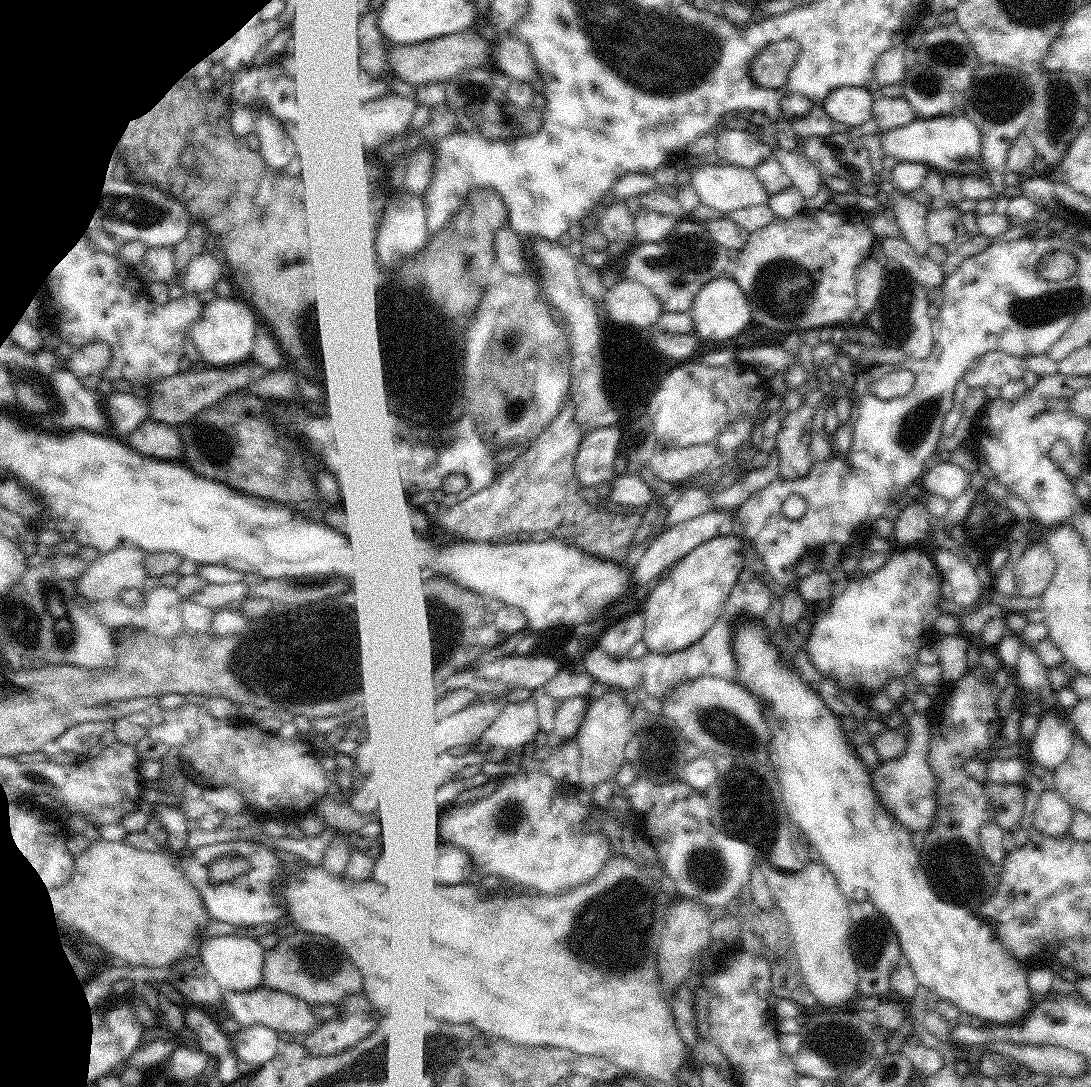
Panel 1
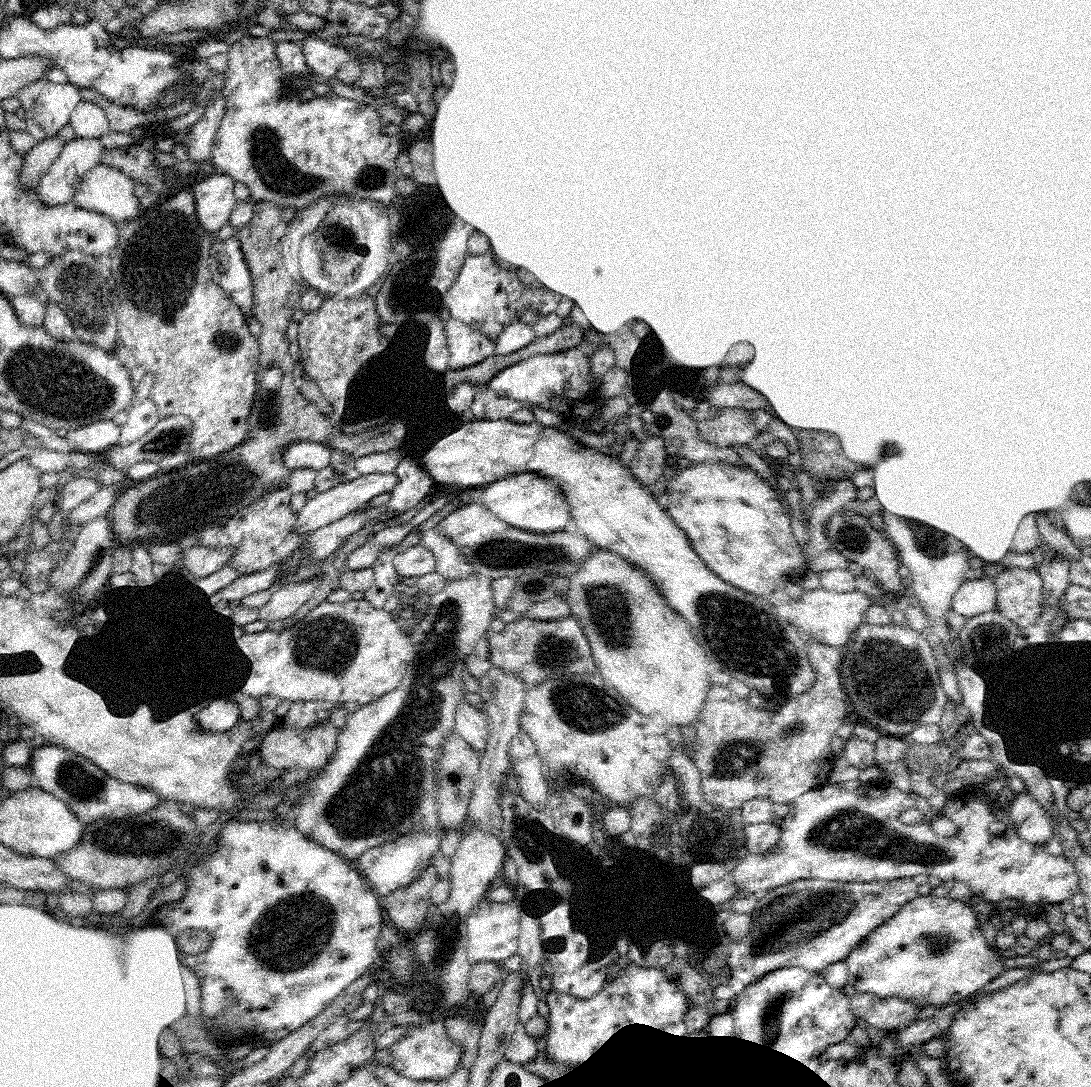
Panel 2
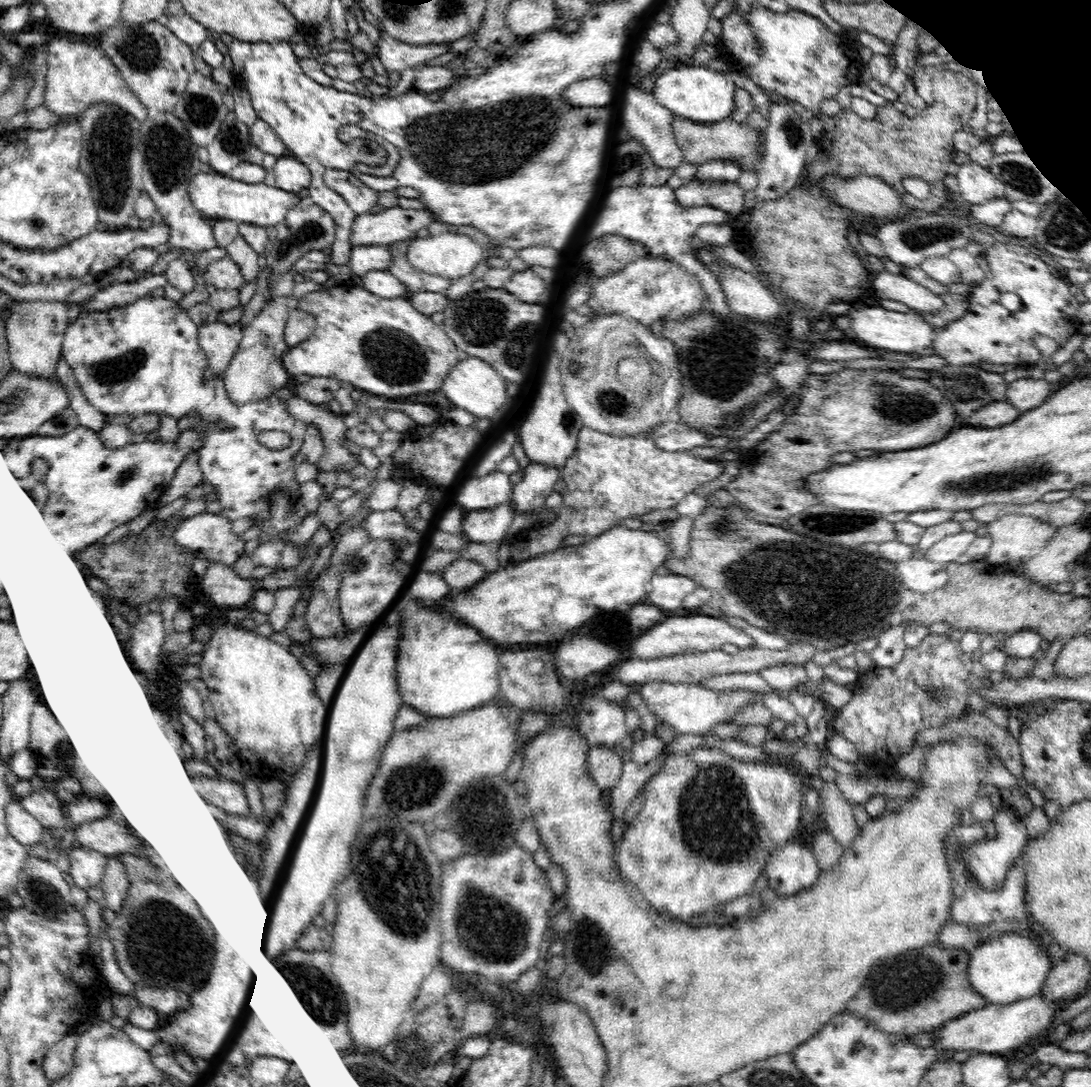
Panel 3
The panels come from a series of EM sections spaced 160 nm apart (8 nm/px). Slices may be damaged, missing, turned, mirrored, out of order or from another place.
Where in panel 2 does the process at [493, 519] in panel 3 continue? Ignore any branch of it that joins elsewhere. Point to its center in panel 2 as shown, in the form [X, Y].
[561, 382]

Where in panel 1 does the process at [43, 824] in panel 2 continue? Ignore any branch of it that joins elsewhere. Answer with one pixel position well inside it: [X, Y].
[232, 962]

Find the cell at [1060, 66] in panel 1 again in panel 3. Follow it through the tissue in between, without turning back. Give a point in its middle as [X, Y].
[77, 76]

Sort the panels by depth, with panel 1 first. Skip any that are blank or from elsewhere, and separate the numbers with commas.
1, 3, 2

